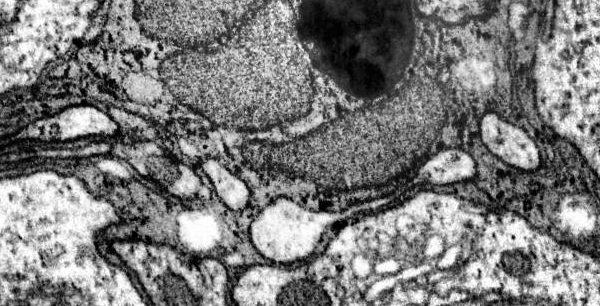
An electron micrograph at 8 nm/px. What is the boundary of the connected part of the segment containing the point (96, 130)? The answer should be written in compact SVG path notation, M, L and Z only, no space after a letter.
M69 106L59 114L29 124L19 132L17 140L43 140L43 132L55 132L53 140L69 142L89 136L115 136L117 124L95 106Z

